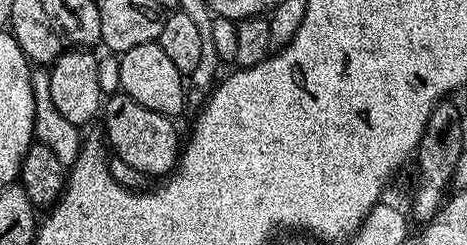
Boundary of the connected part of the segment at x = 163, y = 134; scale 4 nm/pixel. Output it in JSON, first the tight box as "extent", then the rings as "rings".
{"extent":[100,92,180,176],"rings":[[[117,92],[105,99],[100,118],[106,121],[106,138],[110,141],[110,150],[132,168],[136,168],[136,172],[147,176],[166,176],[175,169],[180,157],[180,138],[178,142],[178,134],[170,123],[173,121],[167,115],[152,112],[152,108],[144,108],[144,104]]]}

